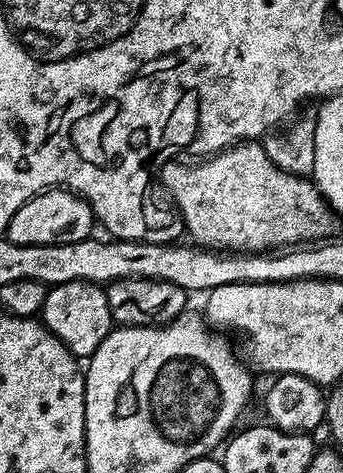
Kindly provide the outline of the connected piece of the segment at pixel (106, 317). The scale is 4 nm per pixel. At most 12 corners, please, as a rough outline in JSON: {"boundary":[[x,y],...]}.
{"boundary":[[105,289],[46,292],[39,317],[78,359],[115,325]]}

